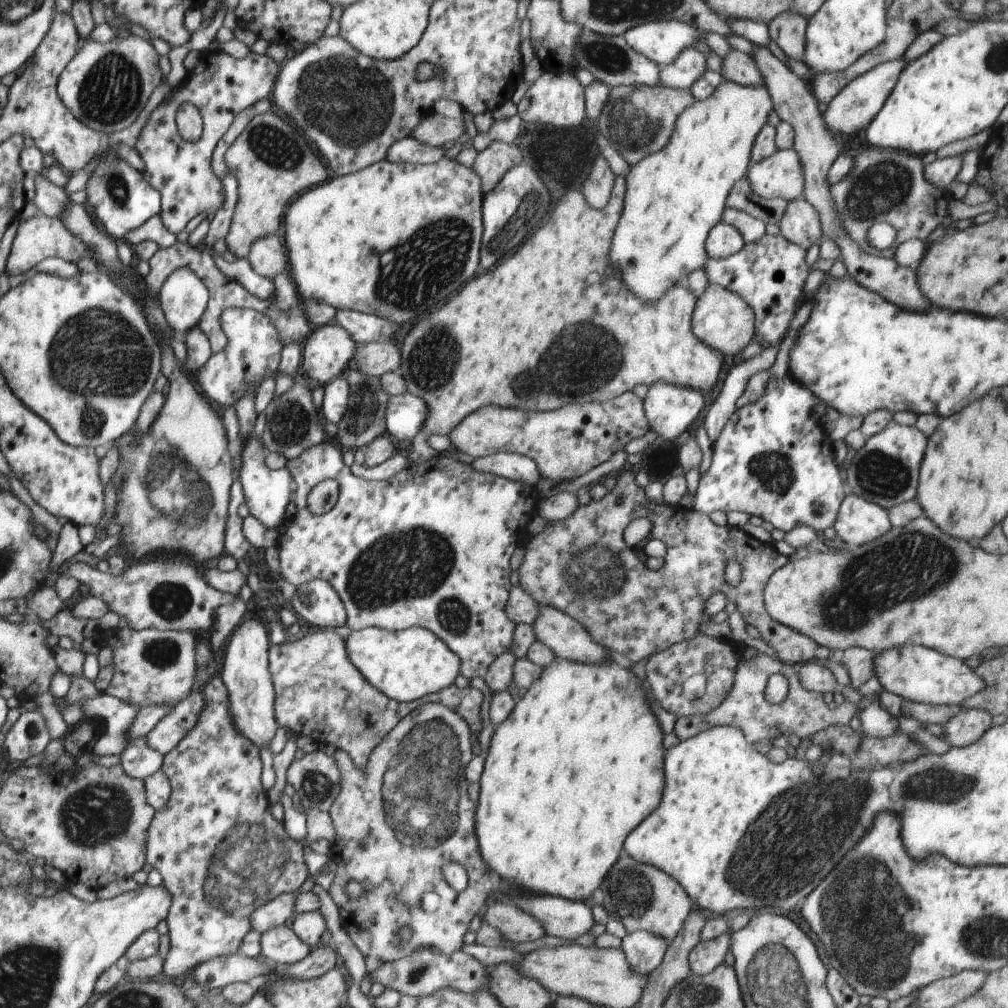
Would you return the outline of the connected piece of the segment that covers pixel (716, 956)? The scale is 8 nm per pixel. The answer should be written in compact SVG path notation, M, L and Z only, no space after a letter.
M731 930L718 938L700 941L692 950L689 950L687 962L690 974L705 975L712 972L719 964L724 963L724 956L730 947Z

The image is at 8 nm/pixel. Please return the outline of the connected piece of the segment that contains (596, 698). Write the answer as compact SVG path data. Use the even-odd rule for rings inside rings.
M611 656L601 663L581 663L555 657L550 664L543 667L541 677L527 688L526 694L514 705L508 718L501 725L494 726L483 773L479 780L481 789L475 816L475 833L481 857L496 880L504 879L511 889L518 889L523 893L542 893L582 902L585 902L602 884L608 871L618 860L628 834L644 818L648 818L662 800L662 790L664 790L662 728L646 700L646 690L644 690L646 684L647 680L643 682L629 668L618 665Z

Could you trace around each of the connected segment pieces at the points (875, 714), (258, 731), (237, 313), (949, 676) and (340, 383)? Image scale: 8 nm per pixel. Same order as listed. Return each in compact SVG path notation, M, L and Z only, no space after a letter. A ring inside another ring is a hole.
M871 703L858 716L864 736L881 739L896 735L898 719L882 708L880 703Z
M249 619L244 623L240 623L235 629L234 634L230 636L230 642L226 646L224 654L224 666L222 675L224 684L227 686L230 695L229 702L231 704L231 715L235 723L236 730L248 737L253 745L259 749L263 746L269 746L269 742L274 738L279 724L275 719L275 688L269 669L269 630L265 624L259 619Z
M244 307L227 309L220 315L220 327L227 338L227 348L222 353L215 353L210 356L206 364L194 371L193 374L197 381L200 382L200 388L202 388L202 393L206 397L212 398L214 402L229 408L234 407L252 389L252 386L259 390L266 379L274 377L279 372L283 344L278 329L271 321L271 318L266 313L256 309Z
M904 645L876 653L873 669L883 688L902 696L906 702L948 705L959 710L963 701L985 687L983 679L961 659L940 654L925 646Z
M344 375L332 379L324 386L323 405L320 409L324 421L338 424L348 410L350 387Z

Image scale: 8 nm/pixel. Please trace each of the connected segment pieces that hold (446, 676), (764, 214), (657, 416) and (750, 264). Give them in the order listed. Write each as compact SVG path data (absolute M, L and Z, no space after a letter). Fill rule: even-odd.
M421 626L410 627L401 631L389 631L380 627L368 627L353 631L346 641L349 660L380 692L388 698L409 703L421 700L426 695L434 694L454 685L454 680L461 674L461 662L446 643L431 630Z
M744 175L729 192L726 207L745 212L765 225L778 225L788 203L783 198L765 199L758 196L752 190L749 178Z
M664 381L652 383L643 400L643 409L649 422L649 428L659 434L659 441L669 441L677 438L682 432L687 434L688 428L704 410L705 394L692 387L673 385Z
M766 233L757 241L745 243L736 254L719 259L709 256L705 262L708 284L734 291L751 306L755 314L754 342L764 349L782 343L796 312L808 301L804 296L804 284L810 268L806 265L806 252L805 248L790 242L781 233Z

